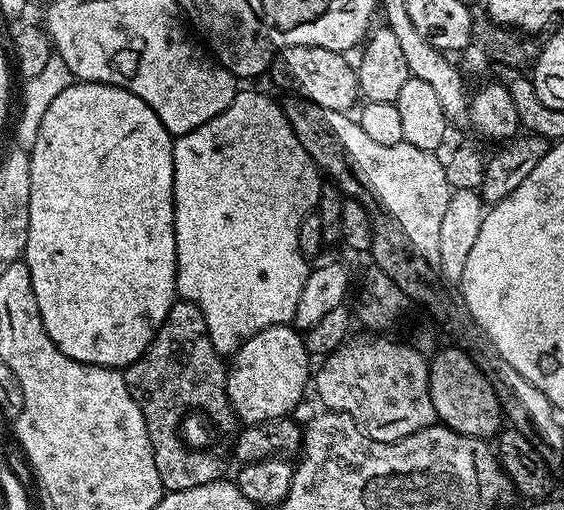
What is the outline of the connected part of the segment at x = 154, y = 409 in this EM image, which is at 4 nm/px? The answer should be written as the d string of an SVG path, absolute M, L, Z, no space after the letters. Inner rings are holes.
M177 300L169 308L149 348L145 348L143 355L122 371L133 400L137 400L137 408L141 408L141 416L145 416L145 428L153 448L153 464L157 464L157 476L161 476L164 491L186 492L188 488L201 488L201 484L209 484L220 477L218 456L210 454L210 449L188 445L181 433L181 423L188 414L198 412L207 415L216 427L219 425L223 430L232 431L236 429L237 415L227 395L228 369L224 355L219 354L217 348L213 348L213 340L209 340L209 328L205 324L205 316L201 316L201 308L192 302Z

